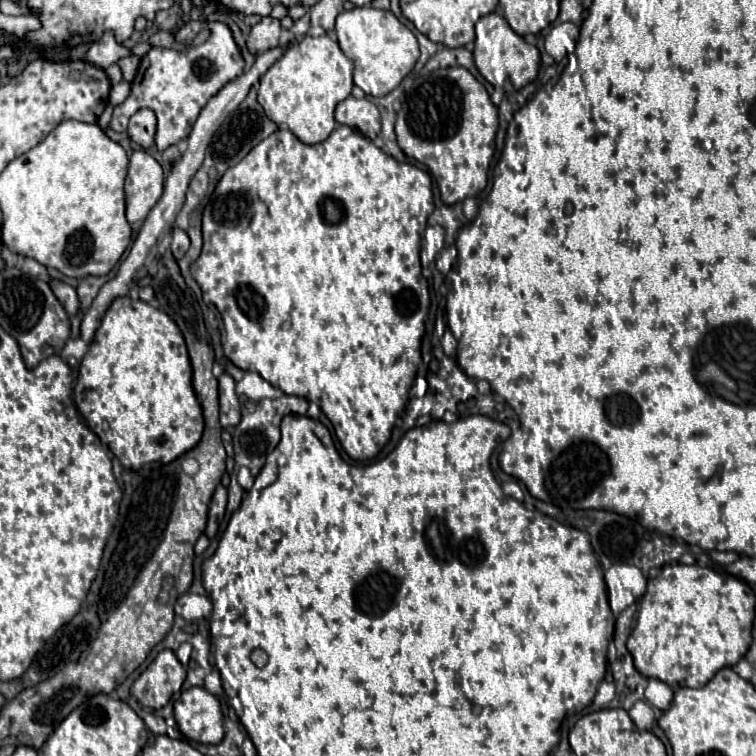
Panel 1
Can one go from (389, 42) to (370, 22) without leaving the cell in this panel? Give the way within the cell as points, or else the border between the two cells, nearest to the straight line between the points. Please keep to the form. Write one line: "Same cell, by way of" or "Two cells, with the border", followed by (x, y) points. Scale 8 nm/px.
Same cell, by way of (387, 47)

